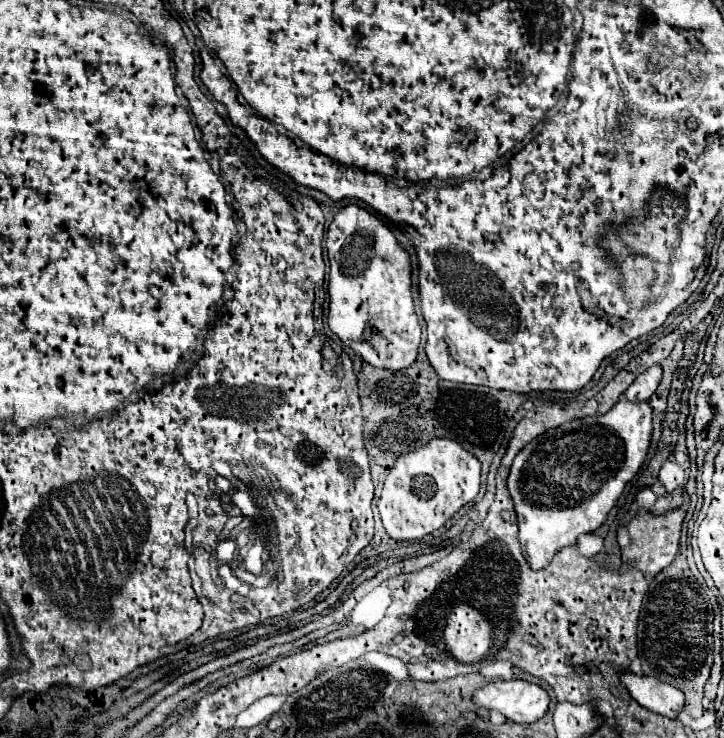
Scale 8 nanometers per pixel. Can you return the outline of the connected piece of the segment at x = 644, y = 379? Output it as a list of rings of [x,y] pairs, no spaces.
[[[654,365],[648,371],[644,371],[642,375],[636,377],[636,381],[626,389],[624,397],[628,401],[632,401],[632,403],[648,401],[654,395],[654,391],[658,389],[660,379],[662,379],[662,367],[660,365]]]

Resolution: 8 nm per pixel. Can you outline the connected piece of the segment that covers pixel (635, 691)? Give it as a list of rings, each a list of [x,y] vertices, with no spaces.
[[[624,671],[620,675],[620,683],[628,689],[632,699],[636,699],[642,707],[658,715],[676,719],[684,707],[684,693],[668,683],[656,681],[656,677],[634,675],[630,671]]]

